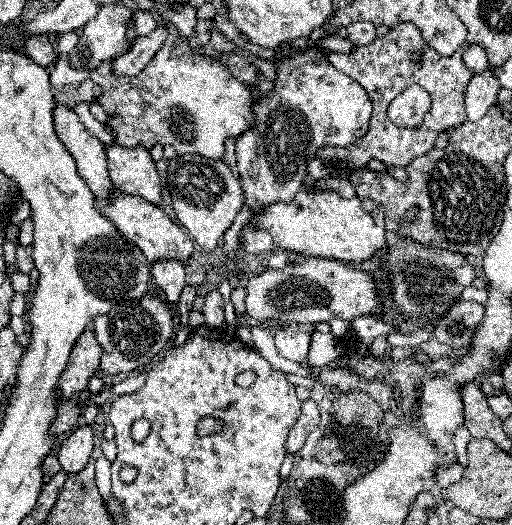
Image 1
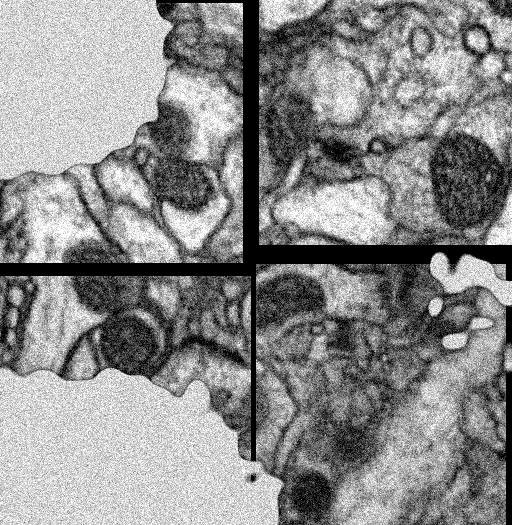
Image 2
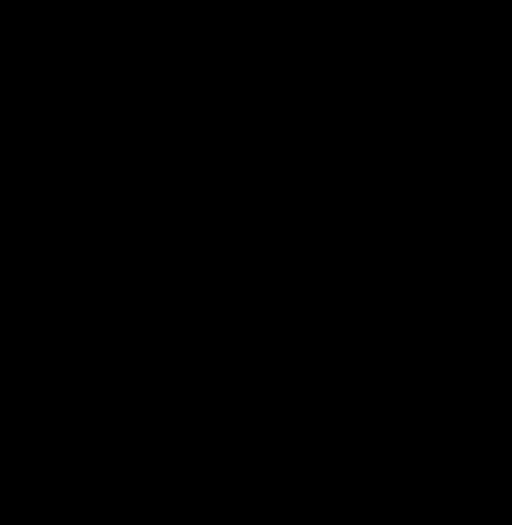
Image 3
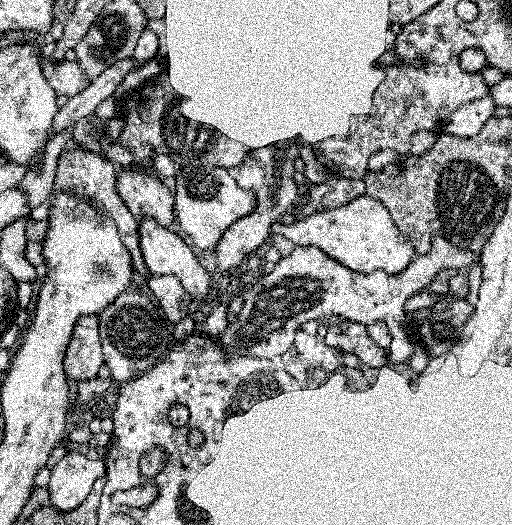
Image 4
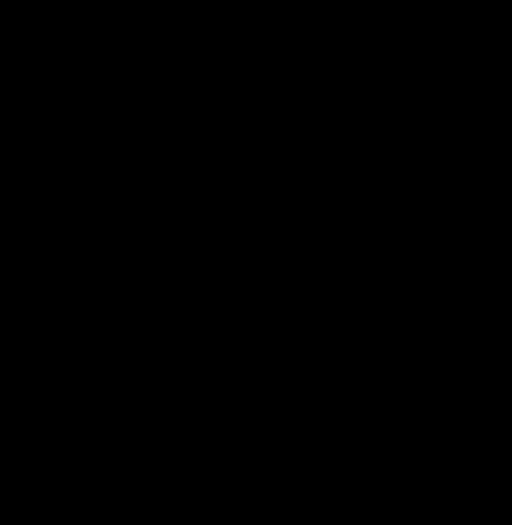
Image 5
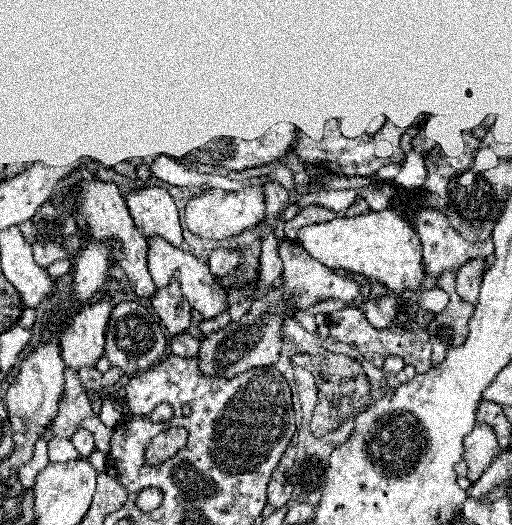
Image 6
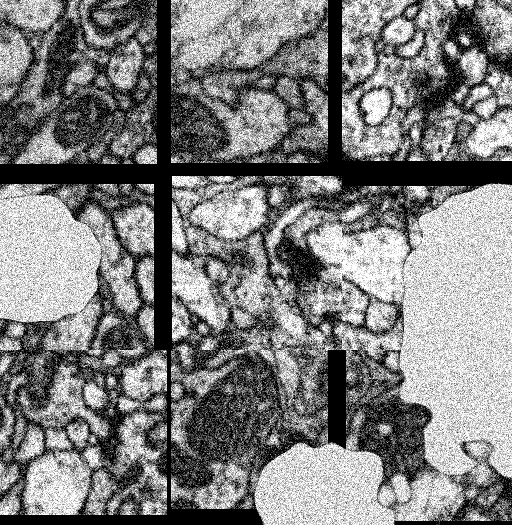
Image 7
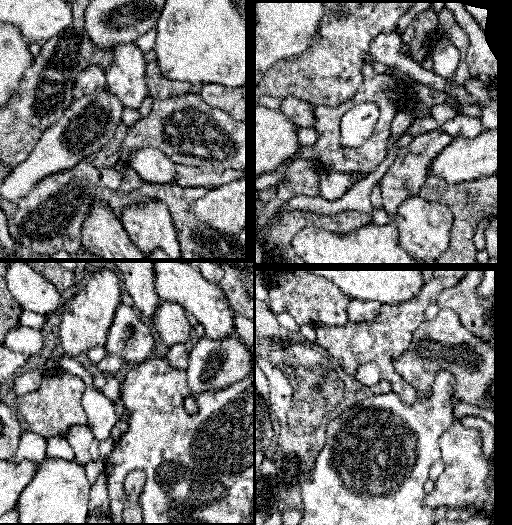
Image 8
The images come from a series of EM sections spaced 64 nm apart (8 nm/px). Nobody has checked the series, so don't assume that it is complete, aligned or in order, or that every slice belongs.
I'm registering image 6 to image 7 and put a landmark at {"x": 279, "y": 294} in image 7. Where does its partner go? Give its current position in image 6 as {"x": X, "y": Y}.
{"x": 279, "y": 293}

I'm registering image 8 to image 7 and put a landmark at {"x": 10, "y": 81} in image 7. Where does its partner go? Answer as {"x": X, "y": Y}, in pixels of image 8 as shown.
{"x": 13, "y": 87}

